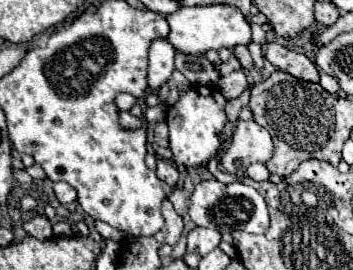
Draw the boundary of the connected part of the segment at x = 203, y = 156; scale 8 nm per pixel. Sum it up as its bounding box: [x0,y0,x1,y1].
[169,87,227,167]

